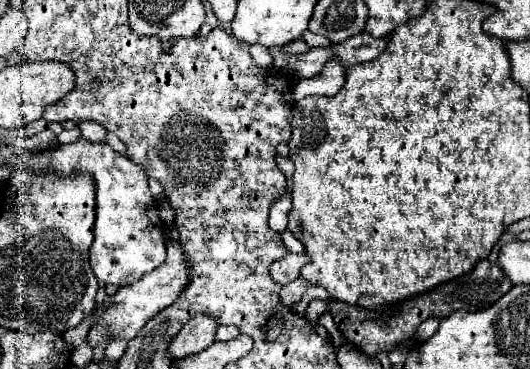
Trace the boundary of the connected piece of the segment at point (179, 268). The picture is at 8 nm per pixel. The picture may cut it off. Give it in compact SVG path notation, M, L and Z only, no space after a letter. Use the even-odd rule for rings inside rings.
M168 240L166 244L168 244L168 258L160 268L148 272L146 276L142 276L142 280L138 280L130 286L118 288L116 294L108 296L104 300L104 304L94 308L96 322L92 324L92 328L86 336L86 342L92 348L98 346L100 342L114 342L114 340L126 340L128 342L128 340L132 340L142 330L142 326L154 314L158 314L160 310L170 306L178 298L180 290L188 284L188 264L186 264L186 258L180 250L180 244L176 240Z

